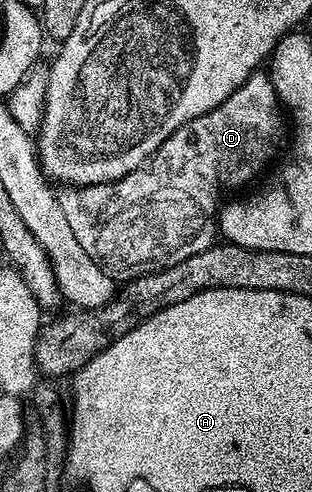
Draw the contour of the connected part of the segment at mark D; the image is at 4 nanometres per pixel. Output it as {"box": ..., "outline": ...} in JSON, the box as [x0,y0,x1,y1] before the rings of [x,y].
{"box":[58,69,284,275],"outline":[[[262,69],[253,71],[248,81],[236,88],[223,103],[216,105],[216,109],[176,128],[154,150],[149,160],[136,170],[111,183],[93,183],[87,187],[63,186],[58,191],[60,209],[64,209],[68,226],[76,241],[80,241],[84,253],[95,259],[100,267],[144,275],[148,271],[176,265],[192,257],[192,253],[214,246],[216,216],[220,210],[218,194],[222,187],[242,187],[252,182],[265,169],[266,162],[274,155],[274,142],[282,135],[282,119],[284,123],[278,94],[269,74]]]}

